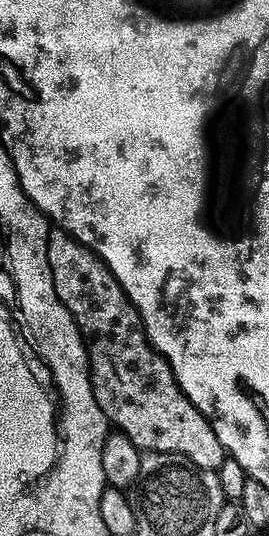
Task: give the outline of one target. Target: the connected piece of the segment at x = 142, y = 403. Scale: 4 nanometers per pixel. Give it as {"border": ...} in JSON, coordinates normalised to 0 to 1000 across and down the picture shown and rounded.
{"border":[[[219,425],[197,427],[178,438],[178,483],[201,522],[201,545],[216,545],[216,560],[230,560],[242,575],[268,584],[297,625],[312,631],[312,646],[327,651],[327,698],[342,705],[349,746],[364,746],[364,761],[379,761],[405,789],[442,808],[468,812],[528,843],[584,840],[662,847],[736,873],[803,879],[840,853],[833,830],[818,826],[810,813],[796,813],[796,799],[736,769],[736,761],[706,754],[706,746],[654,713],[625,674],[554,642],[506,569],[468,552],[454,530],[424,522],[398,493],[253,431]]]}

